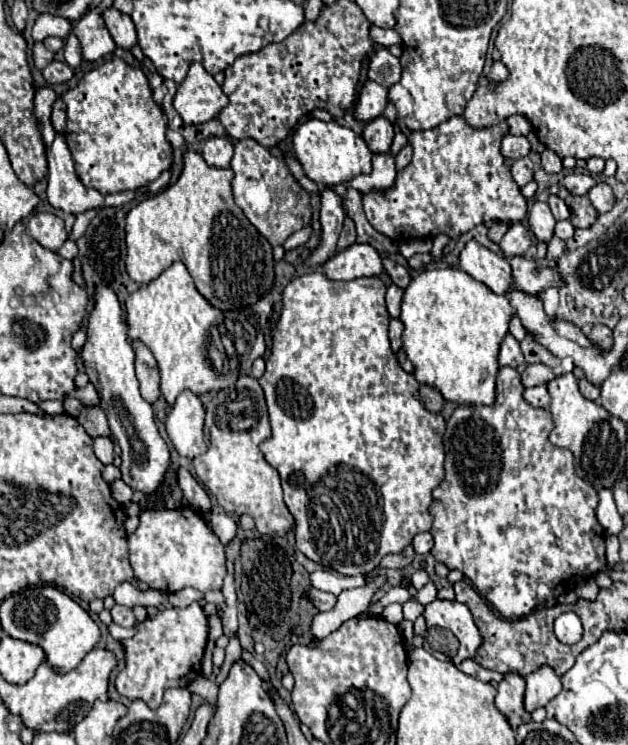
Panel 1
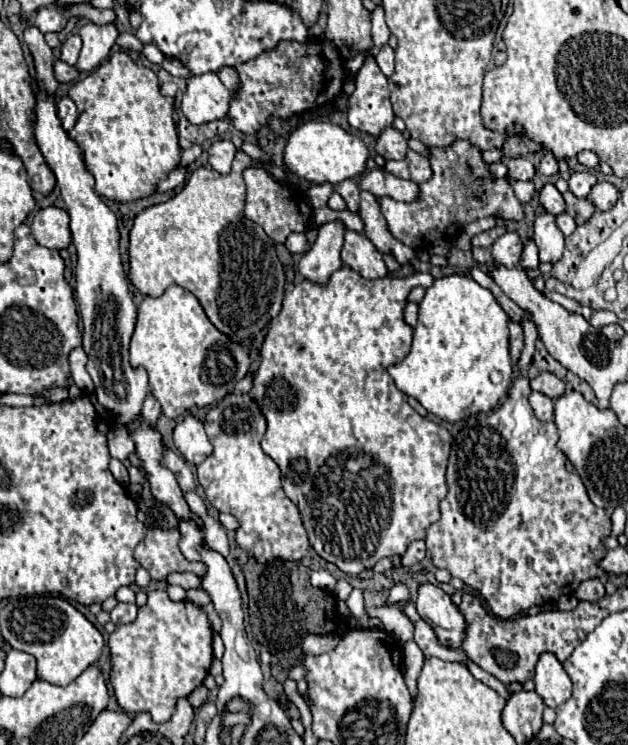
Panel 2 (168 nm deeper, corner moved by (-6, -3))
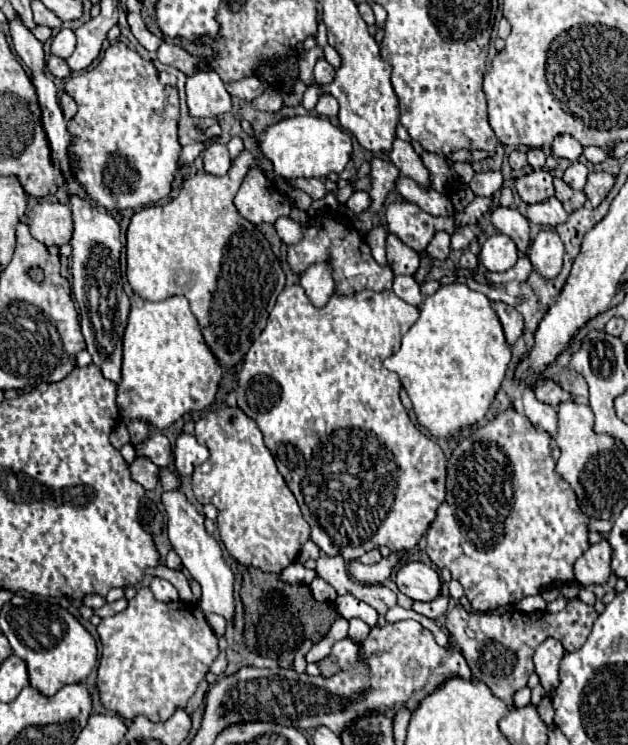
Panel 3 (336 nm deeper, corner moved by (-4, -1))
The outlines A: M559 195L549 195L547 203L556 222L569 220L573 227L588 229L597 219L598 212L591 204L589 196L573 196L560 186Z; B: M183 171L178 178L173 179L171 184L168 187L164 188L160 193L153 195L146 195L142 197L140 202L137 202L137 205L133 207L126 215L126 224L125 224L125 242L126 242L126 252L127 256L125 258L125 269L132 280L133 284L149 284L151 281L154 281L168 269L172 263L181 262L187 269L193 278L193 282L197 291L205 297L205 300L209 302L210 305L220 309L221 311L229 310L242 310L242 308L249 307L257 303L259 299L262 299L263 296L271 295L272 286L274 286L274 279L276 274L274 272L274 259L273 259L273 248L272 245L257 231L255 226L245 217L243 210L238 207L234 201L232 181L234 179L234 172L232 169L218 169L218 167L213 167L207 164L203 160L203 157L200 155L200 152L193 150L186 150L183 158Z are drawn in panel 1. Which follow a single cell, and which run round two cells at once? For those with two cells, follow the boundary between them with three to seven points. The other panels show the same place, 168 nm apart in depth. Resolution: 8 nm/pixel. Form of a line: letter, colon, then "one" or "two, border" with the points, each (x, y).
A: two, border (558, 195), (569, 209), (570, 215), (568, 219)
B: one

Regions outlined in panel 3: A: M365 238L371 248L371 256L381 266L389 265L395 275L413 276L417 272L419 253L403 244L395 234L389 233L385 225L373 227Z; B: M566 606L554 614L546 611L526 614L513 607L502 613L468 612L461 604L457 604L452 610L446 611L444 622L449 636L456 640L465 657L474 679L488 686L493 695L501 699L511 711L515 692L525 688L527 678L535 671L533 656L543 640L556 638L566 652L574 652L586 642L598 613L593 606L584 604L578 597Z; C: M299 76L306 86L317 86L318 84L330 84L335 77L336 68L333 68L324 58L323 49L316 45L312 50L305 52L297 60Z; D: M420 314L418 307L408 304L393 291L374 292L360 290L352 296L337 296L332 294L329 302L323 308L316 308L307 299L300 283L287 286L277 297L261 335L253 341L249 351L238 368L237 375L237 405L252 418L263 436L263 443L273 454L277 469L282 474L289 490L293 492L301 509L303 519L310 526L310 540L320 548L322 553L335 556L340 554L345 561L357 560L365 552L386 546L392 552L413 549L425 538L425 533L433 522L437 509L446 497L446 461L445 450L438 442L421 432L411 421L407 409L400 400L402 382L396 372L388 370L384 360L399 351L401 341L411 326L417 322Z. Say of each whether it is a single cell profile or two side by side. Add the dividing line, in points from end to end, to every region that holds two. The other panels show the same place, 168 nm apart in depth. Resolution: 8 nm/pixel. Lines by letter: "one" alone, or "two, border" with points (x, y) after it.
A: two, border (389, 233), (385, 240), (385, 255), (388, 264)
B: one
C: two, border (323, 57), (321, 56), (314, 63), (313, 67), (312, 76), (317, 84)
D: one

